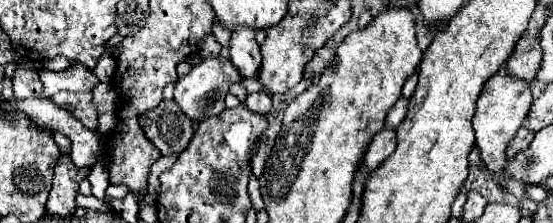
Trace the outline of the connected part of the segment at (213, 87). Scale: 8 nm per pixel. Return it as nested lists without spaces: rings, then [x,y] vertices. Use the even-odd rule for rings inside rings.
[[[202,57],[198,65],[190,69],[190,73],[176,81],[174,89],[174,101],[180,105],[180,109],[194,121],[202,121],[206,117],[218,115],[224,109],[224,97],[230,91],[234,83],[242,81],[242,73],[236,69],[236,65],[226,57]]]

